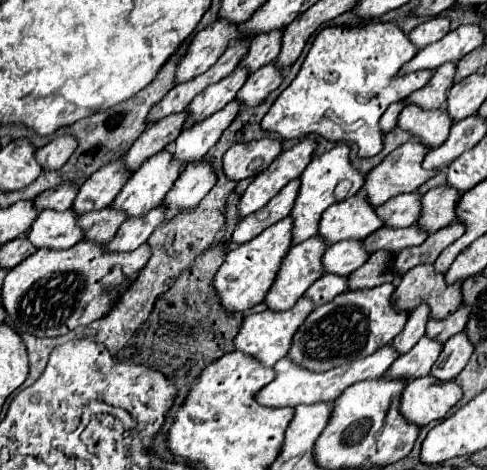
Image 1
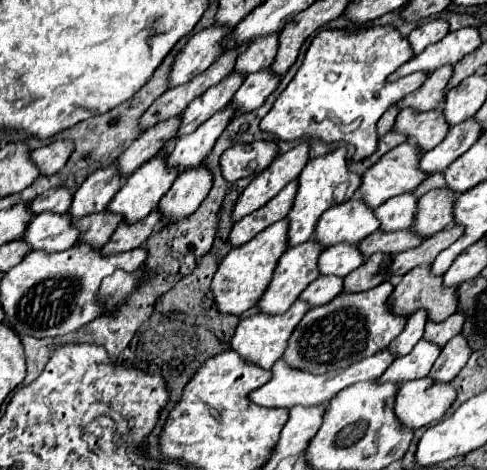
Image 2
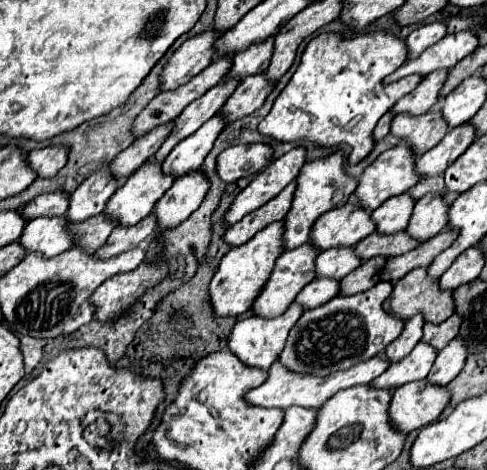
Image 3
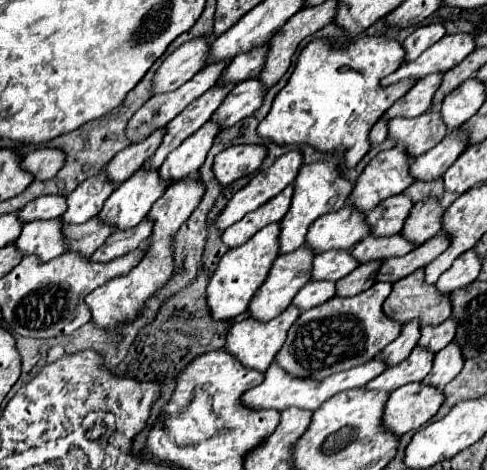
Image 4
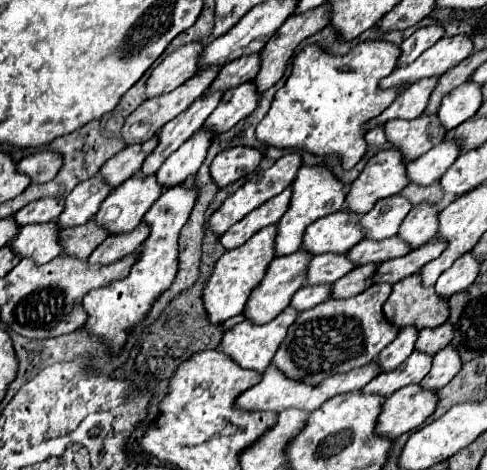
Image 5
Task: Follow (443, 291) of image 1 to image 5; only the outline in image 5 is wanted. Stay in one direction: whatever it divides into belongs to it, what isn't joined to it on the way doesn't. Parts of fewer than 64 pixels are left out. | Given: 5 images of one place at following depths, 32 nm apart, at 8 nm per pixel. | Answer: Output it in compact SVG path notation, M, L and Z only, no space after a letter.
M416 272L392 286L392 294L384 304L384 314L398 328L416 324L418 330L422 330L446 322L450 308L448 300L440 298L432 286L422 286L420 272Z

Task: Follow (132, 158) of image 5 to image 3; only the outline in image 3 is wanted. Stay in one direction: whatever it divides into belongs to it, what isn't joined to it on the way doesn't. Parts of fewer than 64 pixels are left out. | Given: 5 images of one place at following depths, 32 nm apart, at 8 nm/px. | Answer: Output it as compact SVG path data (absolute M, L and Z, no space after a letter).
M166 122L166 124L152 128L148 134L136 138L128 150L120 152L120 156L116 156L116 160L110 164L110 170L116 176L116 180L126 180L146 160L150 160L156 154L156 150L162 146L162 142L170 136L172 124L174 122Z

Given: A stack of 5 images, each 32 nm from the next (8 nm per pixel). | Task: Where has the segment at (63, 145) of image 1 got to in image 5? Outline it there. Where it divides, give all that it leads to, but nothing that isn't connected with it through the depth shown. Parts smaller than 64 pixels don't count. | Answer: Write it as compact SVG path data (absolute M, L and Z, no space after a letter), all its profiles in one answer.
M38 150L26 158L20 160L18 170L26 176L30 176L32 184L44 184L48 180L52 180L58 170L62 168L62 156L58 152L52 150Z

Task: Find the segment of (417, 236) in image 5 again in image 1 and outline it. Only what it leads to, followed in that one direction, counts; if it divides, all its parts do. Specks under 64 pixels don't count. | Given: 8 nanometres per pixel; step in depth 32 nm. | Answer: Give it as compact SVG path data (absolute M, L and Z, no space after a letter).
M448 184L428 190L422 196L422 216L418 220L418 226L428 234L432 234L448 226L450 222L454 222L456 218L454 210L456 210L458 198L460 198L460 192Z

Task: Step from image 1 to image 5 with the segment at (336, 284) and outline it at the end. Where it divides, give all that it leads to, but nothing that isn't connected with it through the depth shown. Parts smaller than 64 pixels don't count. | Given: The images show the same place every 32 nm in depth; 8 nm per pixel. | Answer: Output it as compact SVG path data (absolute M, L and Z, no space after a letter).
M306 284L294 294L292 306L296 306L296 310L302 312L328 300L330 294L332 294L332 284Z

